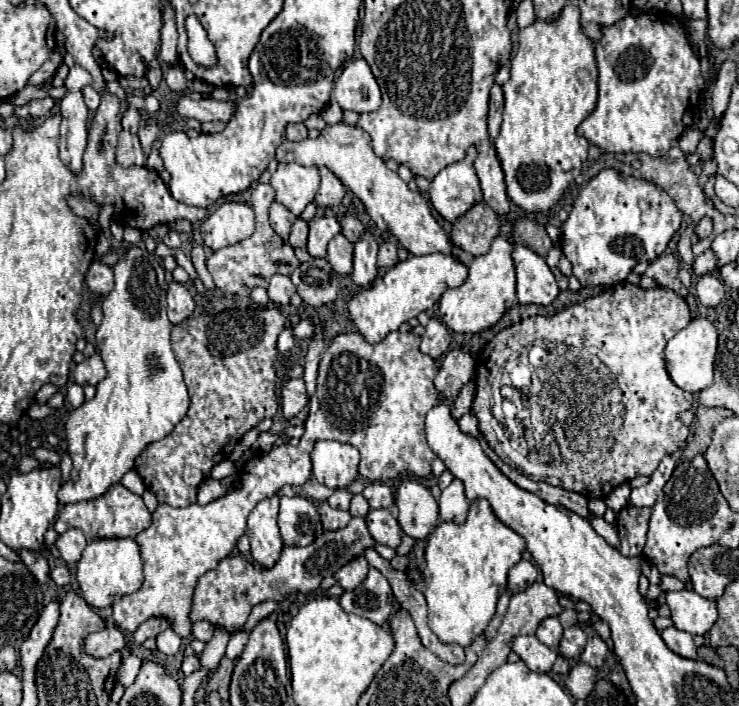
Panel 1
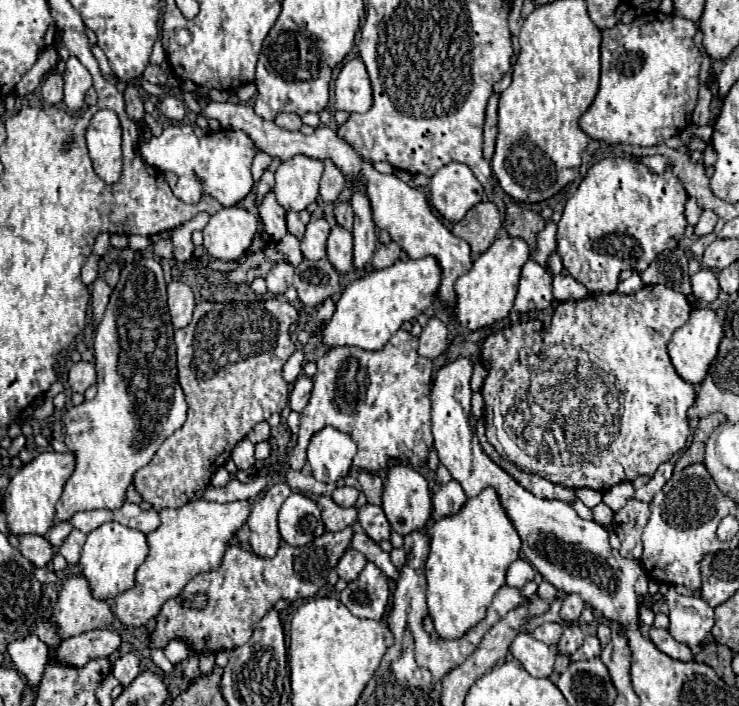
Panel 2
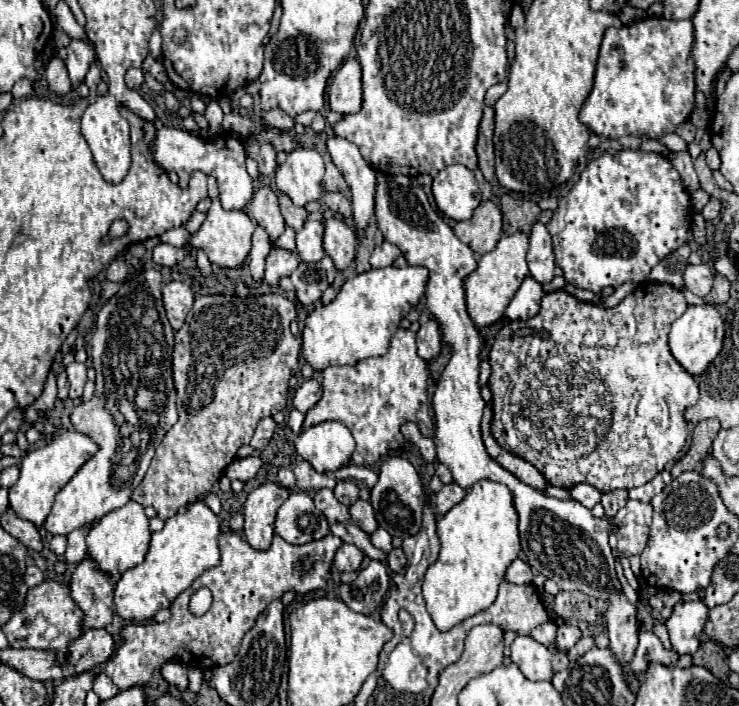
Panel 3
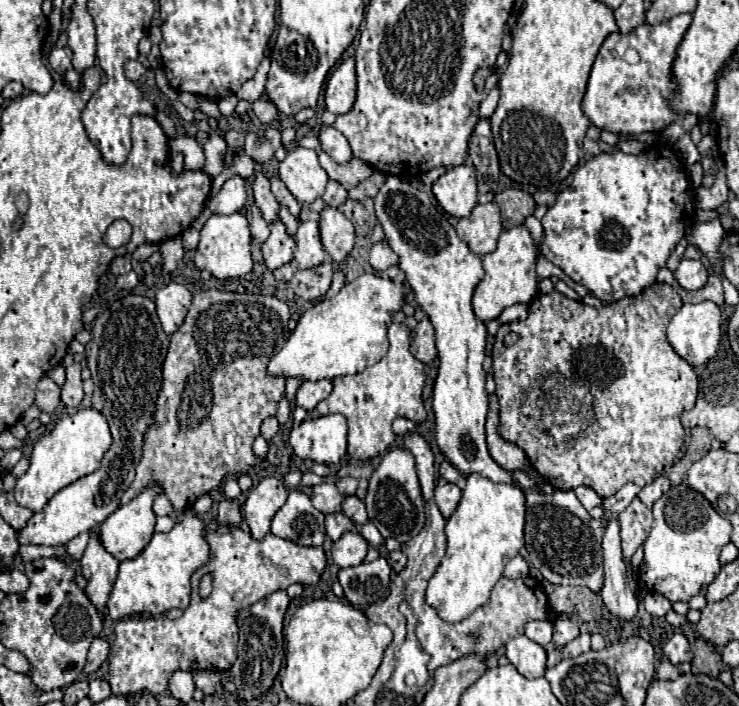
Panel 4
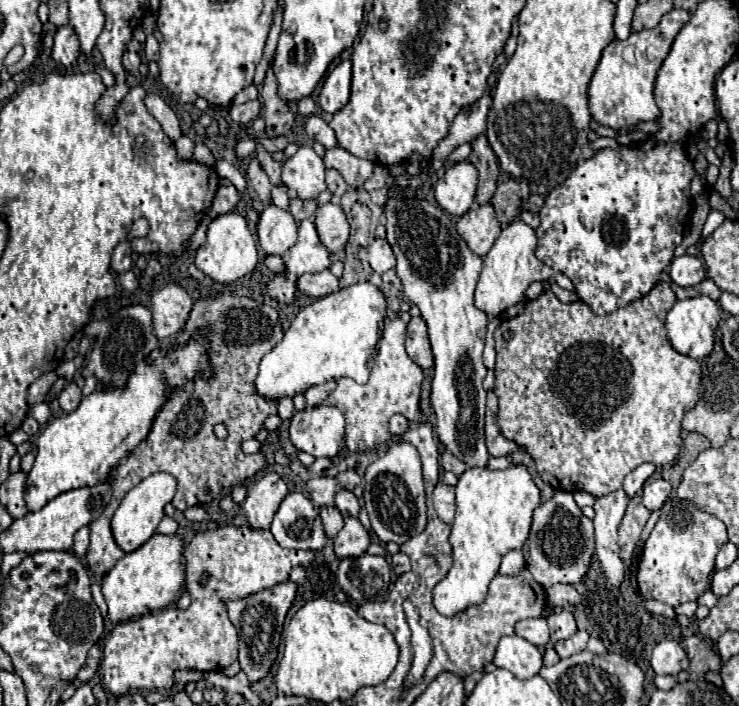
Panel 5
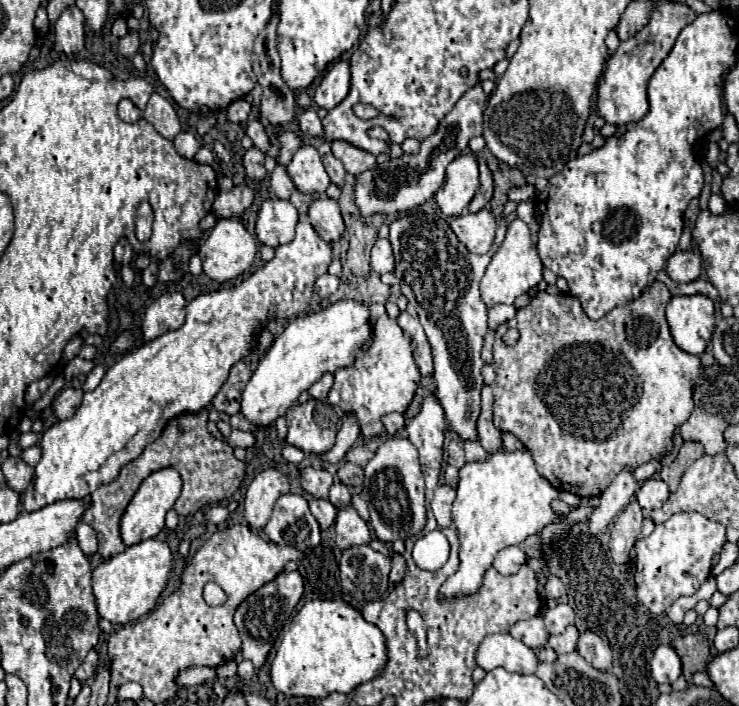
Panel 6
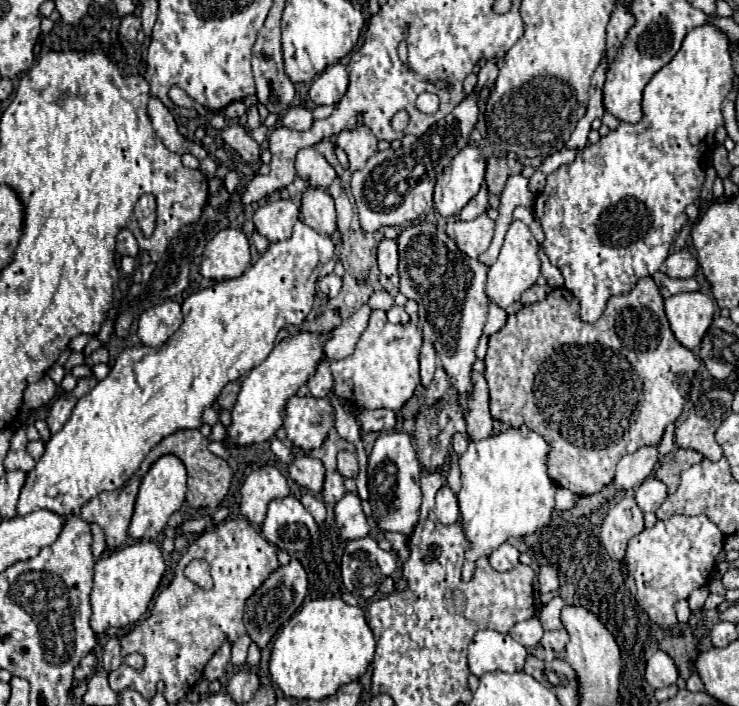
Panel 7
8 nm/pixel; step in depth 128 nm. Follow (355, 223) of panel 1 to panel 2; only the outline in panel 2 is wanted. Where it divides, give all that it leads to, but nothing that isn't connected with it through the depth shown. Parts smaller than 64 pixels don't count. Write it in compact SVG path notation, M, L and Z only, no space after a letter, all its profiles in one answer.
M336 202L334 206L334 214L336 214L336 220L342 228L346 228L348 232L352 232L352 224L354 224L354 212L352 212L352 206L348 202Z

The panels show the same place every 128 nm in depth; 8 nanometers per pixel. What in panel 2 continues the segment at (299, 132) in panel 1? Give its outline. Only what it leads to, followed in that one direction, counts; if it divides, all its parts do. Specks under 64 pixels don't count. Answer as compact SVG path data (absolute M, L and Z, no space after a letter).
M280 114L280 116L276 118L276 126L284 128L284 130L290 130L290 132L296 132L296 130L300 130L302 120L300 120L300 116L296 116L296 114Z

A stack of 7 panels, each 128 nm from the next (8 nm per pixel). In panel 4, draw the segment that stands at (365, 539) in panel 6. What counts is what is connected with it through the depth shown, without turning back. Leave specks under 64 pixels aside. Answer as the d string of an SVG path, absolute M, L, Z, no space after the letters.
M346 532L332 548L332 560L338 568L350 568L364 560L368 552L368 542L360 534Z

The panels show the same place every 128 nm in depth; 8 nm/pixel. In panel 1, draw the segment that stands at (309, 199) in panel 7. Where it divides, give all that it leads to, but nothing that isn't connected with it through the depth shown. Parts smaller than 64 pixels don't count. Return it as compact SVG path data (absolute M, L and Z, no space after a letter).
M342 234L334 236L328 244L328 262L336 274L350 274L352 272L352 242L348 242Z

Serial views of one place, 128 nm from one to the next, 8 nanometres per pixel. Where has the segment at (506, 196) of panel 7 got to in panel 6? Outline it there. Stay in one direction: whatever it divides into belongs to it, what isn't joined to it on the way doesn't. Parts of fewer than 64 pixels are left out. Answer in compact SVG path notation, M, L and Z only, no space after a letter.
M526 184L522 188L512 188L510 194L508 194L508 198L516 200L516 202L532 202L534 200L534 192L536 192L536 188L530 186L530 184Z

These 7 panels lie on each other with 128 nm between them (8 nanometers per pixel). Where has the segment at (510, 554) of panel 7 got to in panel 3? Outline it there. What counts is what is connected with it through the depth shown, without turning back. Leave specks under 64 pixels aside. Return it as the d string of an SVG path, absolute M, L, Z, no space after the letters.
M516 558L516 560L508 566L508 570L506 570L506 580L512 582L512 584L528 584L528 582L532 582L530 566L528 566L524 560Z

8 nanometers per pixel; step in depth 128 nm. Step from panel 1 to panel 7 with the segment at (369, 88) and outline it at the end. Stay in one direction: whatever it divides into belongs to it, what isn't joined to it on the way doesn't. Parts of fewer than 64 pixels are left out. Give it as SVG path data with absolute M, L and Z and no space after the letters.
M342 62L328 66L310 86L310 98L316 106L328 104L334 106L348 90L348 72Z

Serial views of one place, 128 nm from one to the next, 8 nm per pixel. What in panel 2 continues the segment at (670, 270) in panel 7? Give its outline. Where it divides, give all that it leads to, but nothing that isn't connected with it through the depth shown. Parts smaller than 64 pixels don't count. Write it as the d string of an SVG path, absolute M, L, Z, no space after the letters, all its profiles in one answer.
M702 268L700 272L696 272L692 276L692 292L702 302L714 302L718 298L718 292L720 292L716 274L708 268Z

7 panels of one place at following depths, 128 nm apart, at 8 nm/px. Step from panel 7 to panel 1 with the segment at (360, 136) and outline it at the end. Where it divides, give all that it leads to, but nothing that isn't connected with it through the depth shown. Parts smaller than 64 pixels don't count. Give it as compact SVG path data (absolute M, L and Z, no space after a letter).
M322 166L322 168L318 168L318 170L320 170L322 182L320 182L320 190L318 190L314 202L316 202L318 206L328 206L328 208L340 206L340 202L342 202L342 198L344 198L344 194L346 194L344 184L342 184L326 166Z

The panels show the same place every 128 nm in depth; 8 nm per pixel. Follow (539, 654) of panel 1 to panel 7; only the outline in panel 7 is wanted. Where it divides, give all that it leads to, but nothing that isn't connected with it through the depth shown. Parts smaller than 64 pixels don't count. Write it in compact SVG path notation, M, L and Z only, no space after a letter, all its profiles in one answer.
M482 630L474 636L468 648L470 672L482 676L486 672L502 670L502 672L518 672L524 668L528 658L528 650L512 640L508 634L500 634L494 630Z

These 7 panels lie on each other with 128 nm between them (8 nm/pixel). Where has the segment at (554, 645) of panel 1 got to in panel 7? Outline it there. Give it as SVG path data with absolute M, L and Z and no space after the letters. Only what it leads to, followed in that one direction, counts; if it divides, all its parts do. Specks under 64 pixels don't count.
M534 616L530 620L524 620L520 624L516 624L512 630L510 630L510 636L520 642L524 648L534 648L540 640L542 640L542 634L544 634L544 628L540 624L540 620Z

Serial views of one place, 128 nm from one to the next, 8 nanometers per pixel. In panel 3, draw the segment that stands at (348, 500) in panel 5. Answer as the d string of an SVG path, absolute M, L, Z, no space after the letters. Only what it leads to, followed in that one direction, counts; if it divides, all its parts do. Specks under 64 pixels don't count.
M358 500L356 504L352 504L350 506L350 516L352 516L352 522L356 526L360 526L366 534L372 534L372 532L378 530L376 516L374 516L374 510L372 510L372 504L370 502Z

